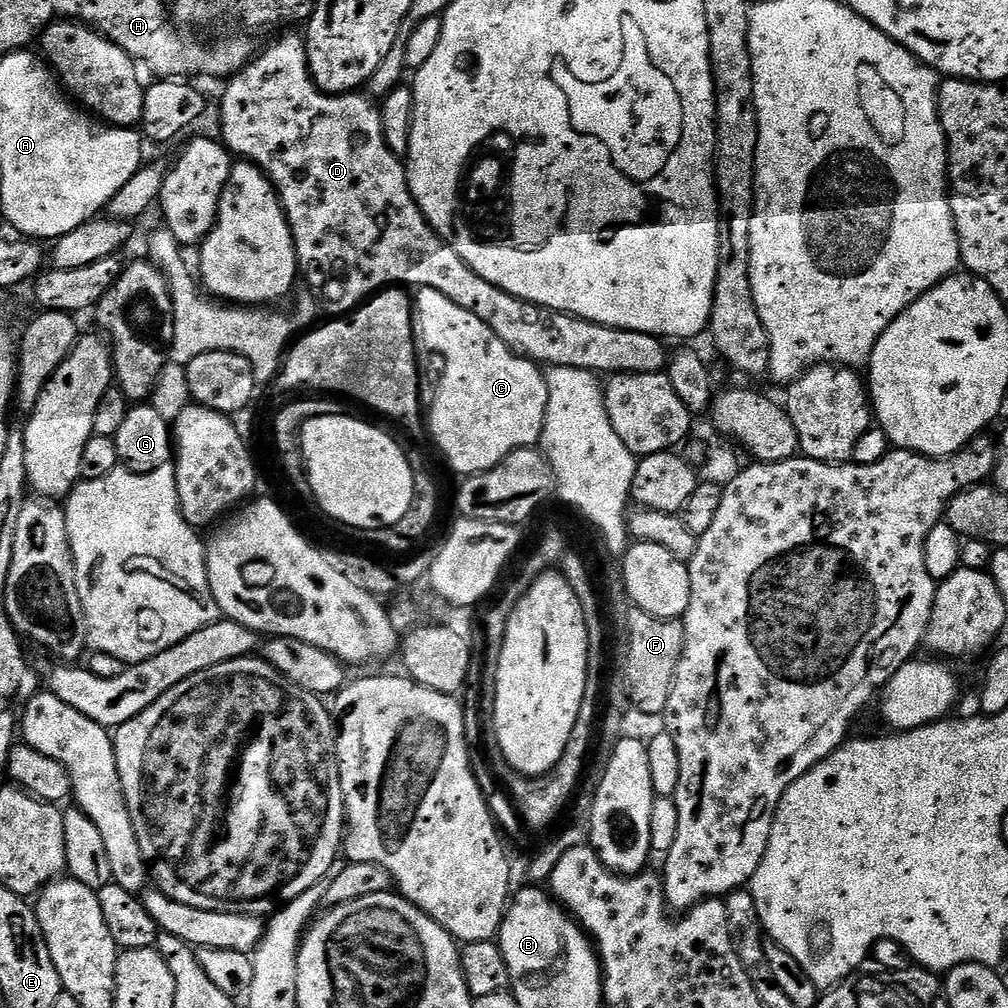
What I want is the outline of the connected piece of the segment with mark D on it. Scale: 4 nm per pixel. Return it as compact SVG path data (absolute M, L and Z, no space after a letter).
M303 35L278 37L261 56L260 53L253 55L250 63L225 84L228 85L225 86L224 97L220 100L219 139L224 147L232 153L233 157L243 158L247 163L256 165L272 181L272 186L280 198L280 205L284 208L288 225L292 227L299 275L302 277L303 283L305 280L312 287L313 294L311 293L311 295L317 301L320 299L332 311L332 314L351 313L353 309L365 303L373 294L389 286L409 286L408 284L413 284L413 289L416 290L433 288L442 294L446 294L446 298L450 298L450 302L462 306L462 310L470 310L470 314L474 314L474 318L482 318L482 322L486 322L486 326L490 326L490 330L494 330L494 334L498 334L498 338L502 338L502 342L506 342L506 346L510 351L518 356L528 357L529 360L537 365L554 368L577 368L578 370L586 370L597 374L615 374L617 372L654 374L655 372L664 372L667 369L670 352L669 349L664 349L665 341L661 337L642 334L641 332L627 332L621 328L595 324L589 320L584 320L581 316L570 316L567 312L556 312L553 308L543 308L541 304L531 304L529 300L523 300L514 294L506 294L506 290L486 282L486 278L478 278L478 274L474 274L474 270L470 270L470 266L466 266L466 262L462 262L462 258L458 258L458 254L430 227L428 219L422 214L422 210L412 196L412 191L408 185L408 170L405 161L401 157L394 155L390 150L390 146L386 146L377 101L368 94L328 95L324 93L313 82L312 75L308 69L308 46Z

